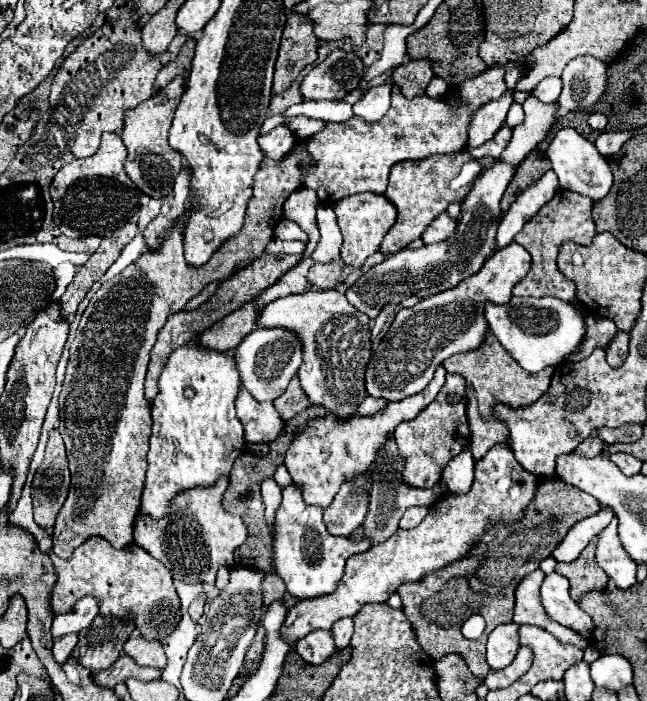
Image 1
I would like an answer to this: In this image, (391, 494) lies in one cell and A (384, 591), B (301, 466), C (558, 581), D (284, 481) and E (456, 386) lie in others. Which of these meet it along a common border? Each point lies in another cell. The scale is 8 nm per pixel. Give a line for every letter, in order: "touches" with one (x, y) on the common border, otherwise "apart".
A: touches (388, 537)
B: touches (376, 451)
C: apart
D: apart
E: touches (403, 468)

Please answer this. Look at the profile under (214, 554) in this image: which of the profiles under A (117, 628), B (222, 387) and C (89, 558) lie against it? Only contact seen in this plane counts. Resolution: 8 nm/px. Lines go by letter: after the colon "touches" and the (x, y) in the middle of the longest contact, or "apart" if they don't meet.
A: apart
B: touches (178, 495)
C: touches (154, 557)

